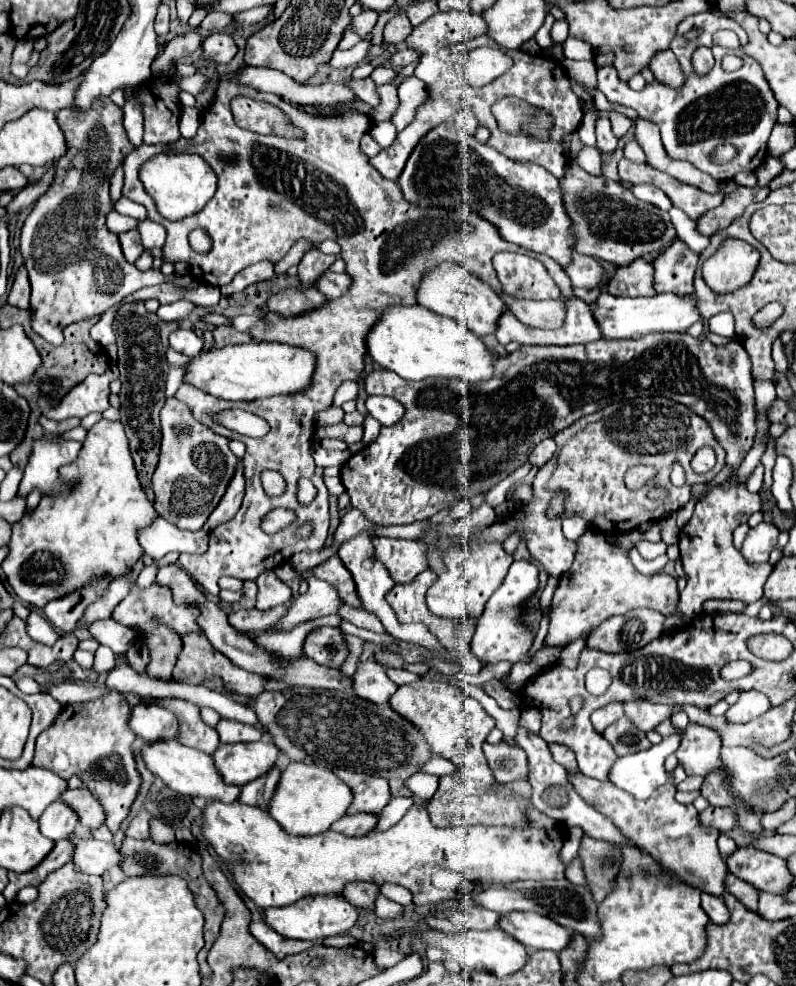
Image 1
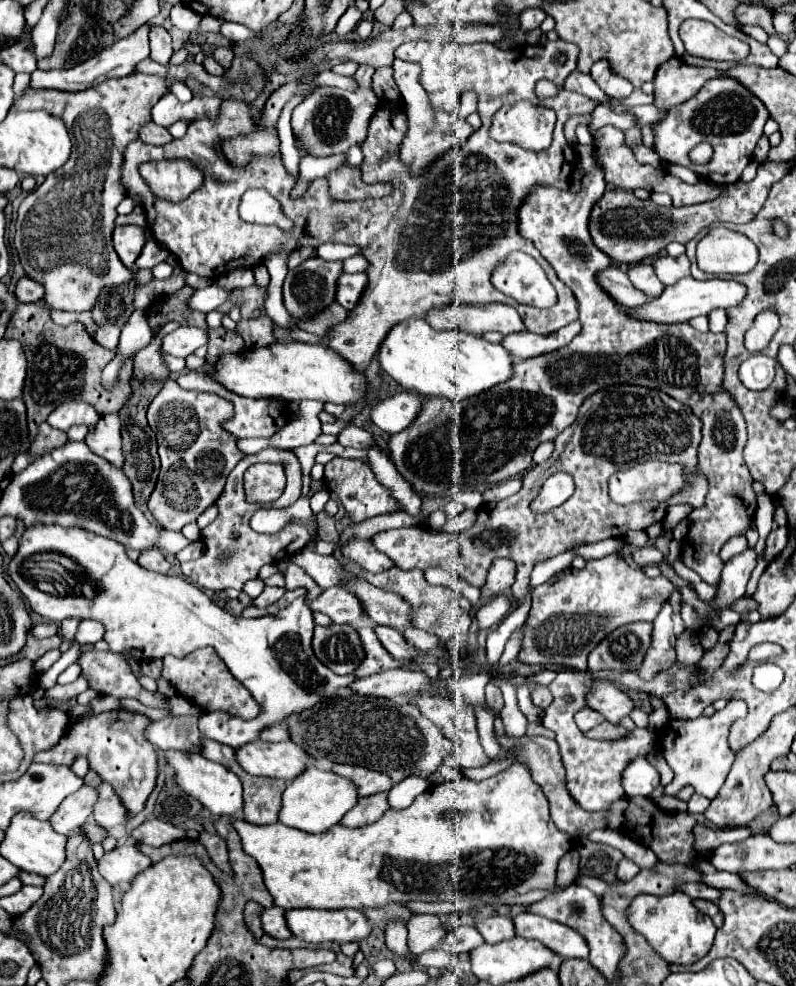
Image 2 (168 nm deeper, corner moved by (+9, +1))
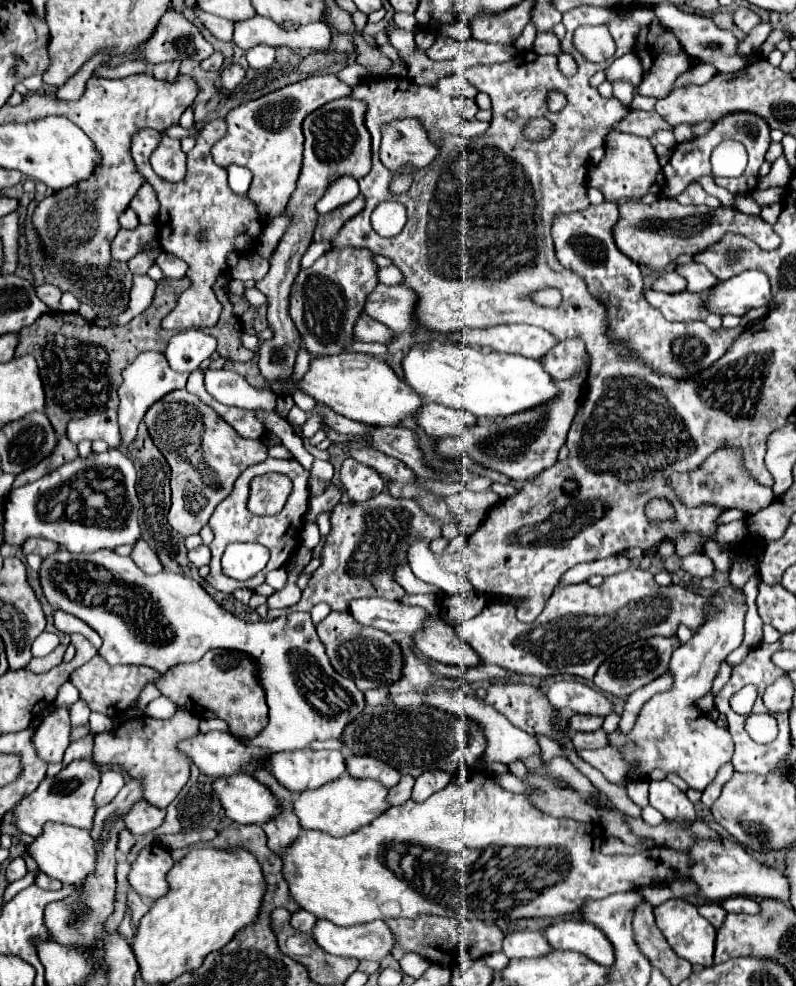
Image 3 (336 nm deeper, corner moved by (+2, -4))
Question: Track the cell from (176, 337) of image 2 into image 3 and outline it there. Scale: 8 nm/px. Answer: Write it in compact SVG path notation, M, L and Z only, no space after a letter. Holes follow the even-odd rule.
M182 330L172 336L166 348L166 358L170 362L170 368L180 372L192 372L196 370L204 360L210 358L210 354L216 350L216 338L202 332L202 330Z

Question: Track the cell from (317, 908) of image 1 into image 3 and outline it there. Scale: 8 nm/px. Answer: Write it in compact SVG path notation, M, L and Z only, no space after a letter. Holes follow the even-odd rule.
M318 920L318 924L314 924L312 938L328 954L358 960L366 958L376 962L388 956L394 946L392 932L382 920L374 920L370 924L356 924L350 928L334 926L328 920Z

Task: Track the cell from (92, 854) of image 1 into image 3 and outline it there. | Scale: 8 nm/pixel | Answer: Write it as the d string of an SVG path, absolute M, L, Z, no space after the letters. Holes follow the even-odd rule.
M160 844L146 846L130 866L128 884L144 898L156 900L158 896L166 894L166 872L174 866L170 852Z

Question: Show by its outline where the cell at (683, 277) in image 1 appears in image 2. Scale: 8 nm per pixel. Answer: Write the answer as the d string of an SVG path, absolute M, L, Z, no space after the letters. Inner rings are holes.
M659 255L653 263L655 267L655 273L659 273L659 279L665 283L665 285L675 285L679 279L683 277L689 277L689 259L687 255L681 255L681 257L669 257L669 255Z

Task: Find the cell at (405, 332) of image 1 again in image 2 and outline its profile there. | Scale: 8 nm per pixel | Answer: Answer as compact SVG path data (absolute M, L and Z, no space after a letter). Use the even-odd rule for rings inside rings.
M409 319L409 323L399 323L399 327L391 329L387 341L379 349L379 361L385 373L389 373L403 389L415 391L423 397L445 397L455 403L485 393L499 383L505 383L513 377L513 357L501 343L489 343L483 337L459 333L459 331L435 331L423 319Z

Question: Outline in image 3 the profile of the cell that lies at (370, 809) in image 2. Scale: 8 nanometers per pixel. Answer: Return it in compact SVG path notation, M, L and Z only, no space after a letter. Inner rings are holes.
M402 776L400 782L388 792L388 804L390 804L390 806L404 804L404 802L410 798L412 786L414 786L414 778L412 778L412 776Z

